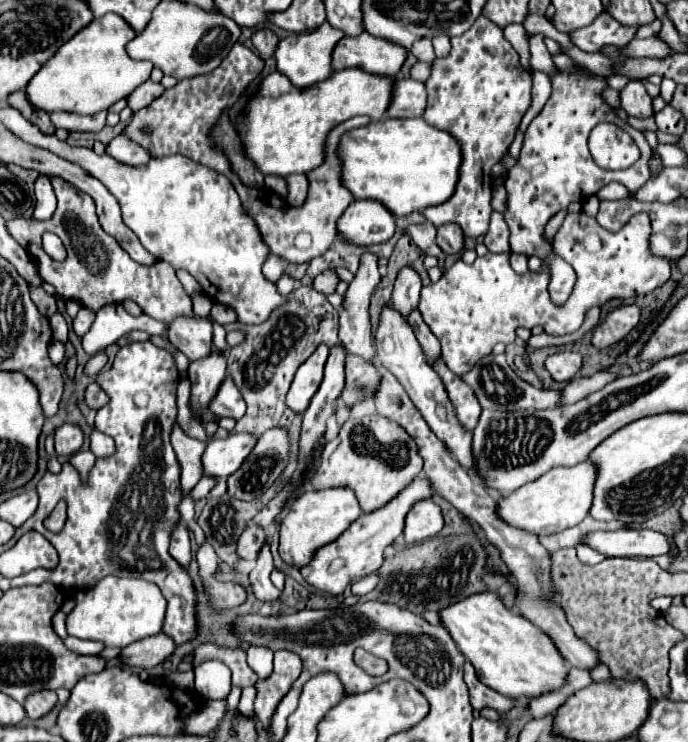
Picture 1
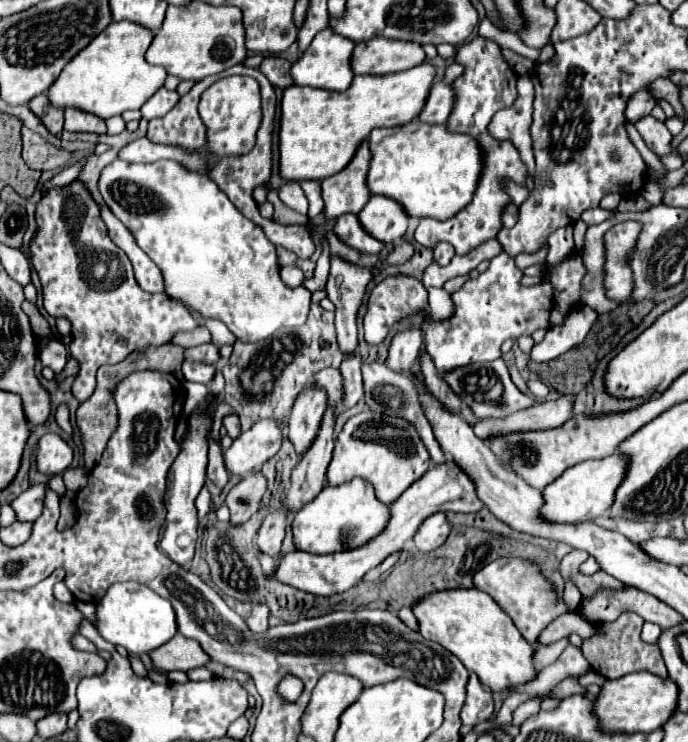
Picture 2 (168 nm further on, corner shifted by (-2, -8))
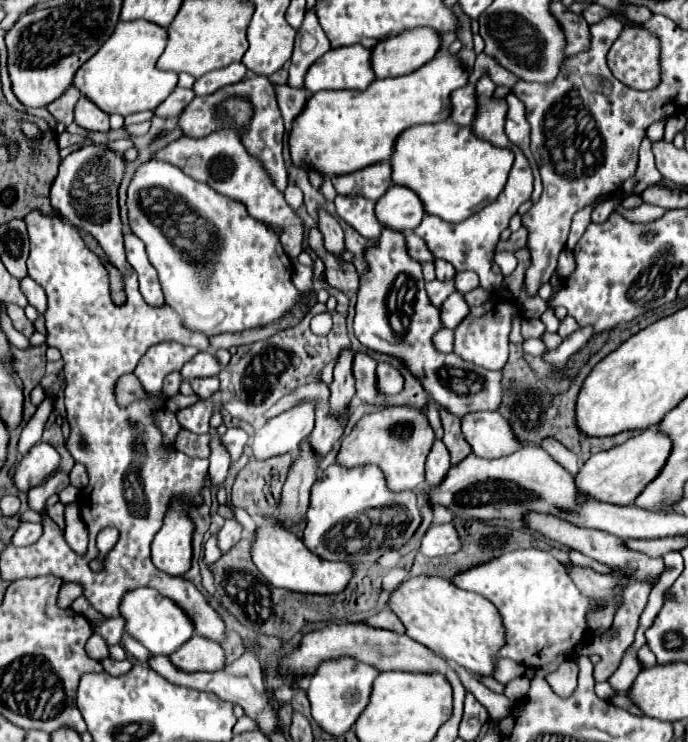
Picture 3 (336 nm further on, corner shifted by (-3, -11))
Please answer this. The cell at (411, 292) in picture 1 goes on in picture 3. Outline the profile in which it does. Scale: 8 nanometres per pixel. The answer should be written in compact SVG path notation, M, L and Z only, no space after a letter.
M381 362L377 366L377 386L379 392L383 392L383 396L399 394L403 390L403 384L405 384L403 374L391 362Z

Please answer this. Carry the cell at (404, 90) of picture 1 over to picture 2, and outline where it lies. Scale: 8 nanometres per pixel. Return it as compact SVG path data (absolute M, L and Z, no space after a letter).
M442 81L434 83L428 103L418 119L426 121L426 123L446 123L454 109L454 99L456 99L456 93L454 93L452 85L442 83Z

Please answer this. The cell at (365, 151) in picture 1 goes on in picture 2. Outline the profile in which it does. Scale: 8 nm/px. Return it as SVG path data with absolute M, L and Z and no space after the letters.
M410 121L400 127L374 129L370 133L372 163L368 185L374 195L396 199L410 217L434 217L446 221L464 209L478 187L484 153L470 135L452 133L446 125Z

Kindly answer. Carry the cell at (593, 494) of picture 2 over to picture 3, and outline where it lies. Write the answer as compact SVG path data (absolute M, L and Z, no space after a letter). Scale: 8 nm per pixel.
M647 428L639 436L629 438L621 446L599 452L591 456L575 474L575 486L595 500L605 500L609 504L633 504L635 496L659 474L667 456L671 452L671 440L657 432L657 428Z

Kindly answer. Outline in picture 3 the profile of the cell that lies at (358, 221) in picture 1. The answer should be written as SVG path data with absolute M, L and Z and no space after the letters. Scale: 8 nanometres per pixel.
M391 186L383 198L375 204L375 216L385 228L399 228L401 232L413 232L423 218L423 204L403 186Z

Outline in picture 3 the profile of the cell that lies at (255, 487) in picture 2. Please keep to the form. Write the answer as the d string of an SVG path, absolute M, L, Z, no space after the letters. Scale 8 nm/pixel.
M227 518L225 526L219 530L219 548L221 548L221 552L227 552L233 544L237 544L241 540L241 534L243 534L243 526L237 520Z

